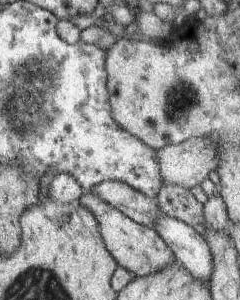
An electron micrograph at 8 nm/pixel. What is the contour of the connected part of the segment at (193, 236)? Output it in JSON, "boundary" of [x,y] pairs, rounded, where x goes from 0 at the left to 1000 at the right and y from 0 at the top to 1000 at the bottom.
{"boundary":[[[692,710],[663,713],[638,763],[821,937],[871,940],[888,860],[867,810],[838,780],[763,733]]]}

